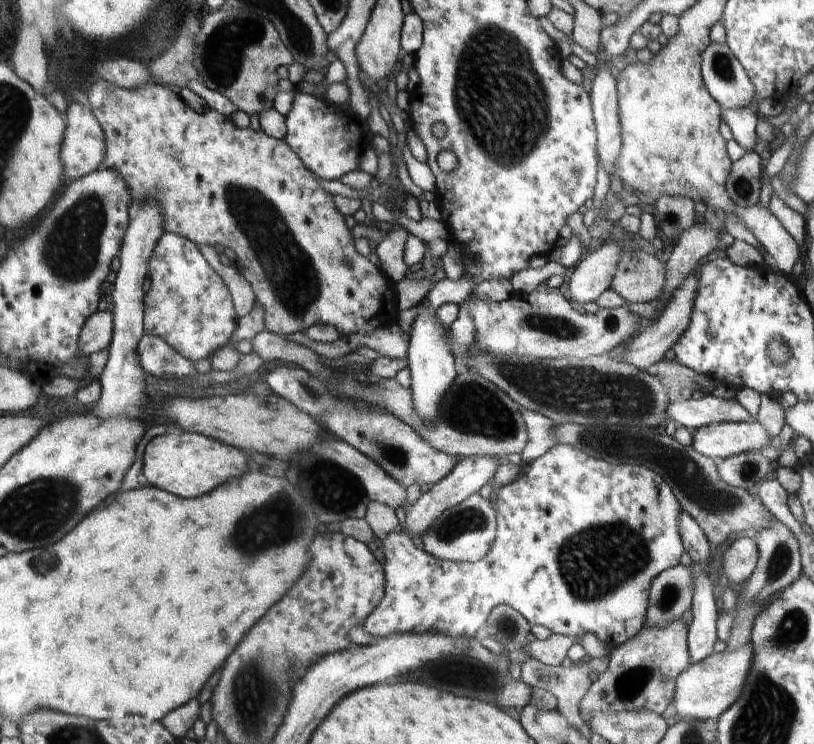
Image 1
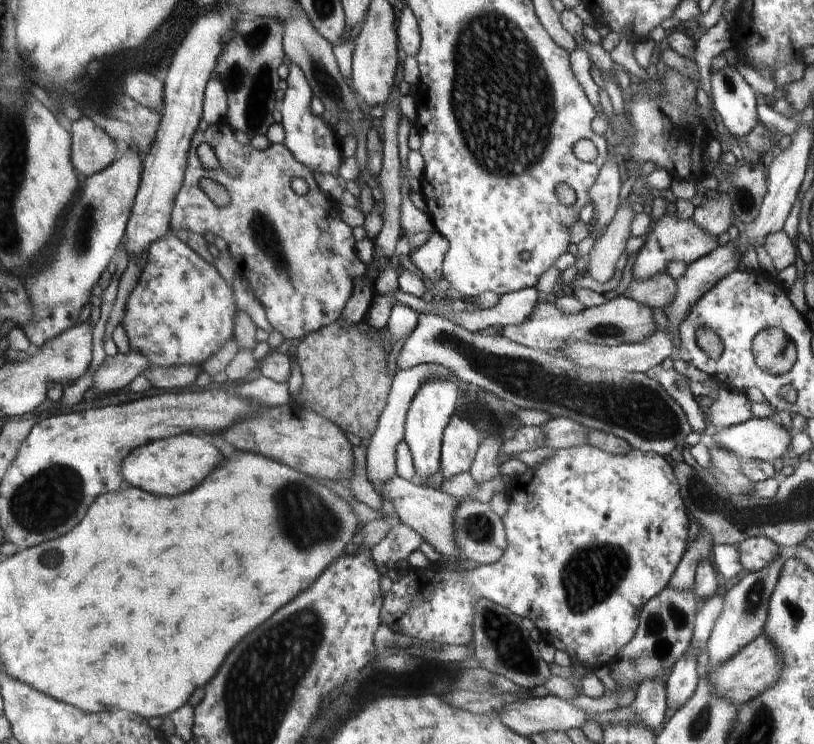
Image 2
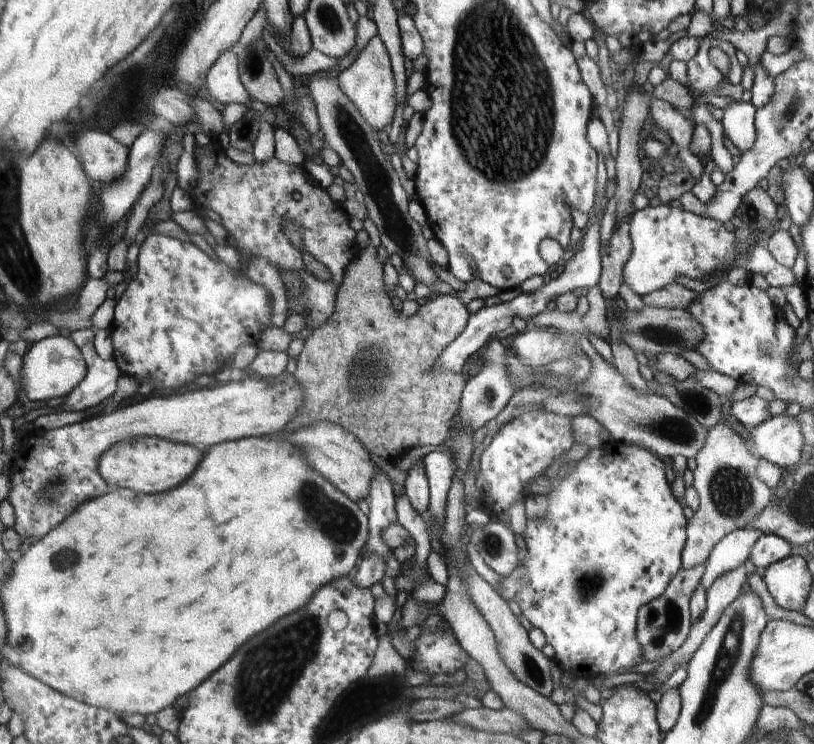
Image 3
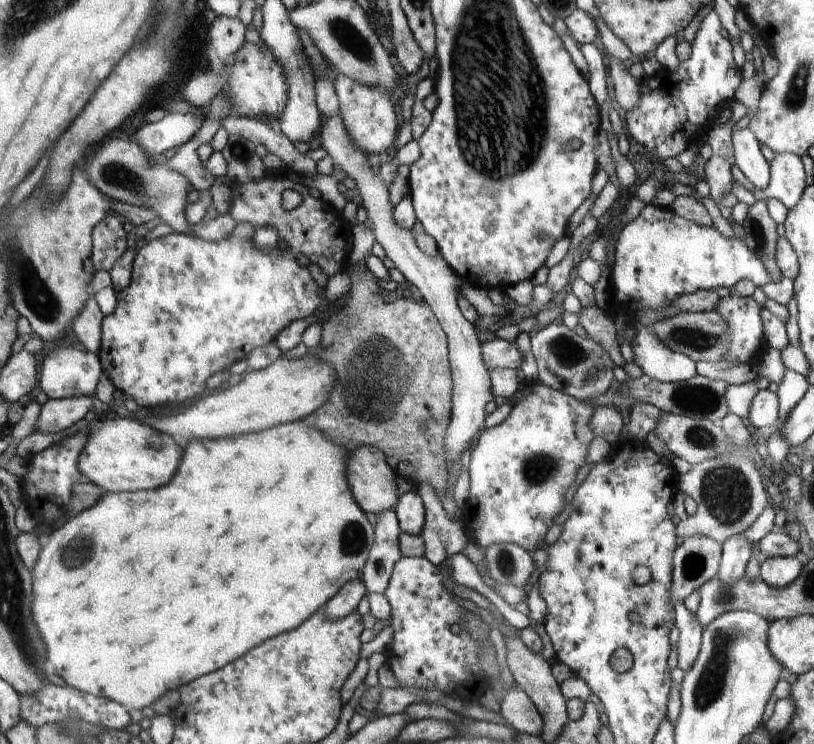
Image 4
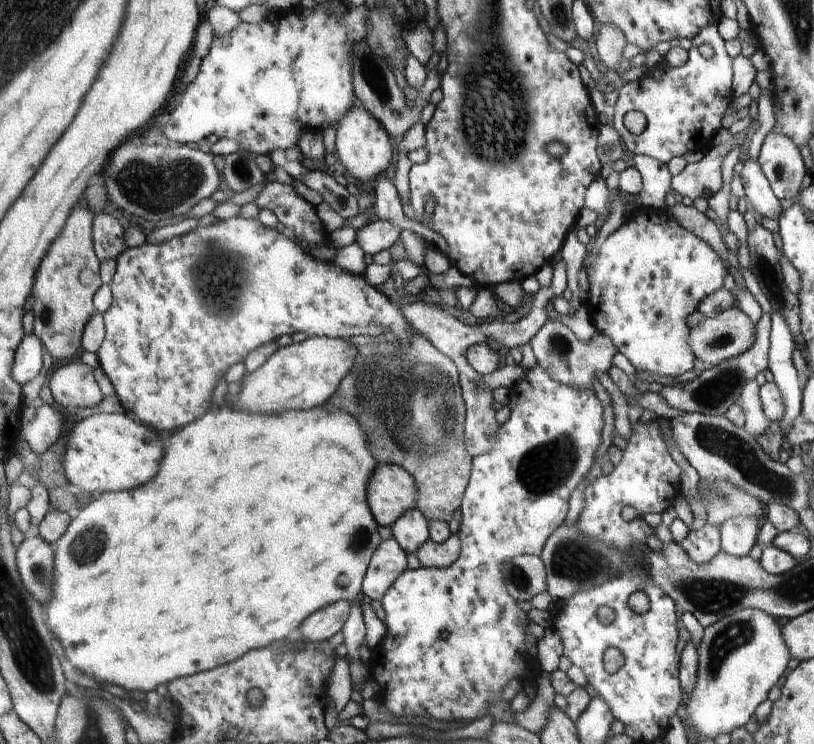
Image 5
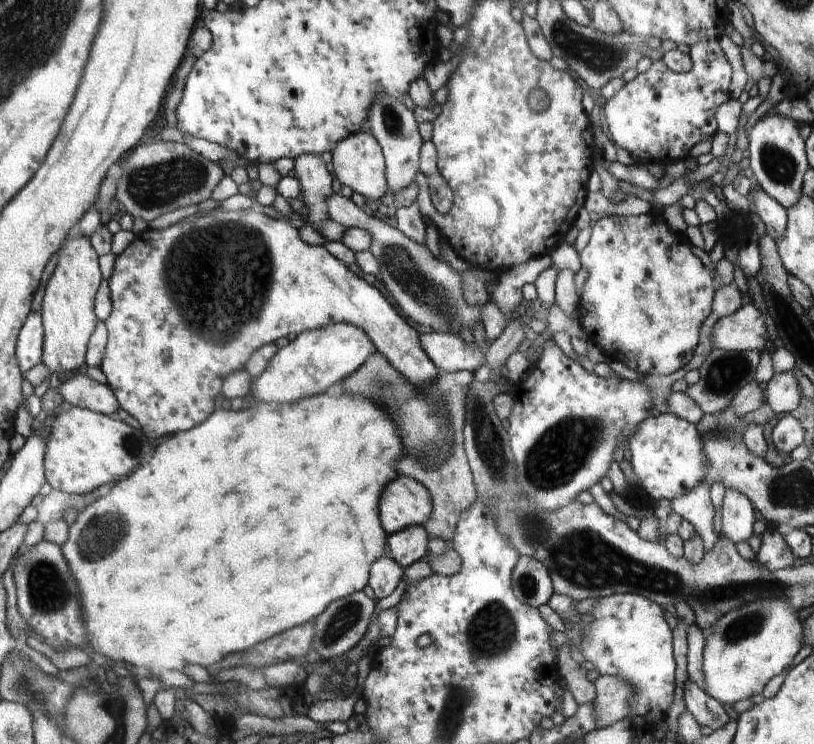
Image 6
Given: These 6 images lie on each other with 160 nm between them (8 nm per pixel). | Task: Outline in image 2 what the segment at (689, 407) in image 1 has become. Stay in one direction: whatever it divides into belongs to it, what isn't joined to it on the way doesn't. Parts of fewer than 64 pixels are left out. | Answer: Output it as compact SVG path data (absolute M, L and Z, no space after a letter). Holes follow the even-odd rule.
M723 386L715 399L709 409L709 422L712 425L730 427L753 418L750 398L746 393L735 391L732 386Z

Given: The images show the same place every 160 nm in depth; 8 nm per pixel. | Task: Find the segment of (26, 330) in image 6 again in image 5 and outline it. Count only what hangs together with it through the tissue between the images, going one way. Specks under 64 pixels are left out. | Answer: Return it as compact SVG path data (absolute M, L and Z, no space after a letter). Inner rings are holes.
M34 333L26 334L14 358L13 370L10 374L14 382L26 384L32 378L36 378L44 368L43 356L44 345L40 338Z

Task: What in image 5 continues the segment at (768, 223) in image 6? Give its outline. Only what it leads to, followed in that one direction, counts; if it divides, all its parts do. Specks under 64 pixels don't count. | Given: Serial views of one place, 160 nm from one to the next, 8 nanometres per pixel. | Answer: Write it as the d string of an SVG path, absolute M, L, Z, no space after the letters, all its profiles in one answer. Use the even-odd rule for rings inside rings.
M746 160L738 167L737 172L742 177L745 197L749 208L769 219L779 219L783 212L782 206L774 192L771 190L768 178L762 172L758 160Z

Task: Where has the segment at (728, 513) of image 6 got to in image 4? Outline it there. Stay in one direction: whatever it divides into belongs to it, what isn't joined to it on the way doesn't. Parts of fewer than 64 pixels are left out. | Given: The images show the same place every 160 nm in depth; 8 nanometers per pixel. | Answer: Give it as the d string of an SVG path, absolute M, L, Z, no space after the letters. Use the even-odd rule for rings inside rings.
M744 532L734 534L722 548L722 556L716 576L726 586L732 586L736 580L744 576L750 558L752 558L752 542L746 540Z

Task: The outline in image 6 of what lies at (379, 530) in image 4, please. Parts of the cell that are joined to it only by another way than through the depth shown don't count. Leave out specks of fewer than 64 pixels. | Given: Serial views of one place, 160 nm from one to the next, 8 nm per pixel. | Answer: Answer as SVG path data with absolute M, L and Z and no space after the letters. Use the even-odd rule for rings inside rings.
M381 558L373 565L370 573L370 588L374 590L376 600L384 598L394 590L404 576L404 569L392 558Z

